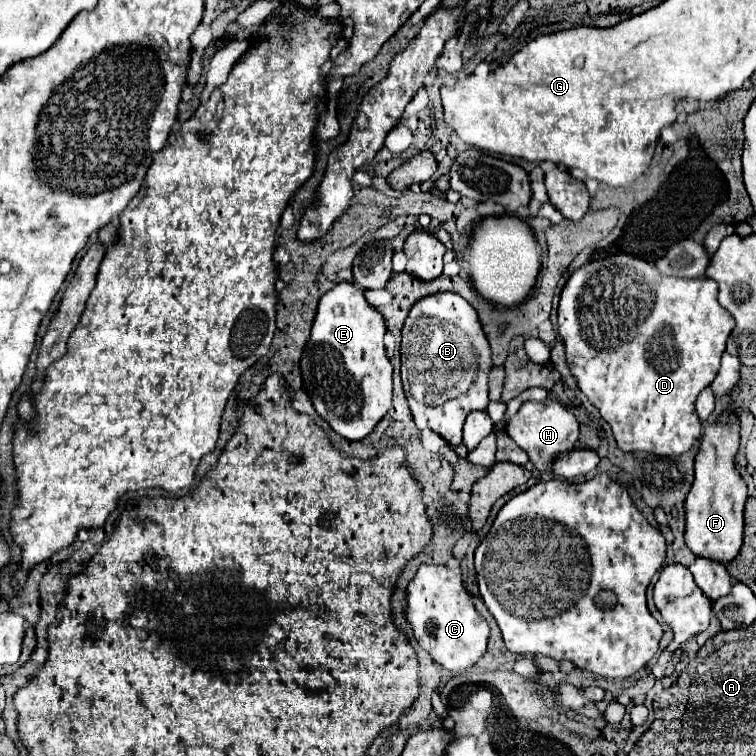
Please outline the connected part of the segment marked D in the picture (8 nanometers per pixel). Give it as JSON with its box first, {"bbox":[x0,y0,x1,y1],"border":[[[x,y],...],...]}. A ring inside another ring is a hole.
{"bbox":[558,254,734,456],"border":[[[618,254],[618,256],[612,256],[612,258],[604,258],[604,260],[594,260],[594,262],[584,264],[576,272],[572,272],[570,278],[566,280],[564,288],[562,288],[560,304],[558,304],[558,334],[564,338],[568,366],[572,370],[574,378],[578,380],[578,388],[600,410],[602,418],[612,426],[618,448],[624,450],[624,452],[644,450],[644,452],[652,452],[652,454],[658,454],[658,456],[678,456],[682,452],[688,452],[698,442],[698,438],[702,434],[702,422],[696,414],[694,402],[696,402],[696,396],[700,394],[700,390],[710,386],[710,382],[714,380],[714,376],[718,372],[720,356],[726,348],[726,340],[728,340],[732,328],[734,328],[734,318],[718,304],[718,284],[714,280],[710,280],[710,278],[664,276],[664,274],[658,272],[658,268],[652,262],[646,262],[646,260],[630,256],[630,254]],[[606,268],[610,268],[610,278],[612,278],[610,286],[604,286],[604,282],[598,280],[600,270],[606,270]]]}

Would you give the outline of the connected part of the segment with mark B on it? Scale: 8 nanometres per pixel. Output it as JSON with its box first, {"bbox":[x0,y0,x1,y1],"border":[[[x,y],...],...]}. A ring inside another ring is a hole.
{"bbox":[402,292,492,446],"border":[[[442,292],[414,304],[402,328],[402,384],[420,430],[430,428],[450,446],[462,444],[462,426],[474,410],[488,408],[492,352],[476,310],[458,294]]]}

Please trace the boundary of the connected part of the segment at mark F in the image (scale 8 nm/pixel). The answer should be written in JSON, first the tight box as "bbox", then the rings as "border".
{"bbox":[686,410,748,564],"border":[[[724,410],[714,424],[704,426],[702,444],[694,460],[694,484],[686,496],[686,546],[702,558],[712,558],[722,564],[730,562],[742,546],[744,504],[748,500],[746,482],[736,470],[736,454],[740,448],[740,418]]]}

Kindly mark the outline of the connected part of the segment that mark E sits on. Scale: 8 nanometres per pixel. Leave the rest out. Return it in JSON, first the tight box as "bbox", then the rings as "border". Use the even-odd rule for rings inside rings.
{"bbox":[302,282,392,440],"border":[[[340,282],[320,298],[310,340],[302,352],[302,378],[316,412],[332,426],[336,434],[348,440],[362,440],[368,436],[390,408],[392,364],[386,356],[384,332],[386,328],[382,314],[366,302],[364,290],[354,282]]]}

